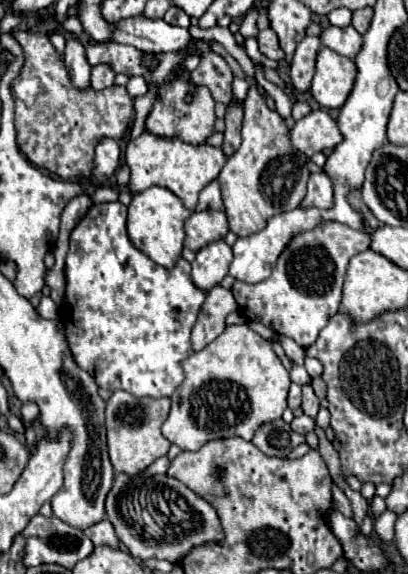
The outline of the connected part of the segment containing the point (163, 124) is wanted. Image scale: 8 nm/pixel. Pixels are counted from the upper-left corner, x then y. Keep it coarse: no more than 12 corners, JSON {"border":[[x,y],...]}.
{"border":[[157,86],[145,130],[201,146],[215,132],[207,86]]}

